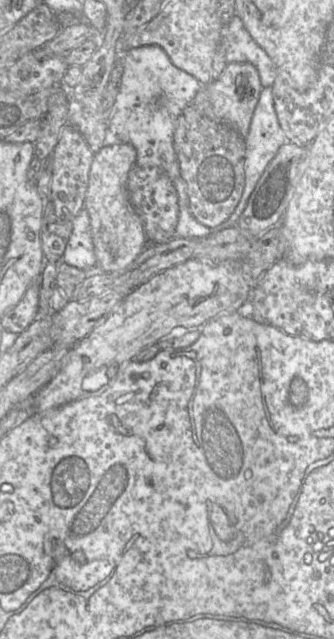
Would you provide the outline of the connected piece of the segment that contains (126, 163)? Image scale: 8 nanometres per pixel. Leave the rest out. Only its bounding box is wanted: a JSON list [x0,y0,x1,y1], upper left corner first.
[84,143,148,273]

